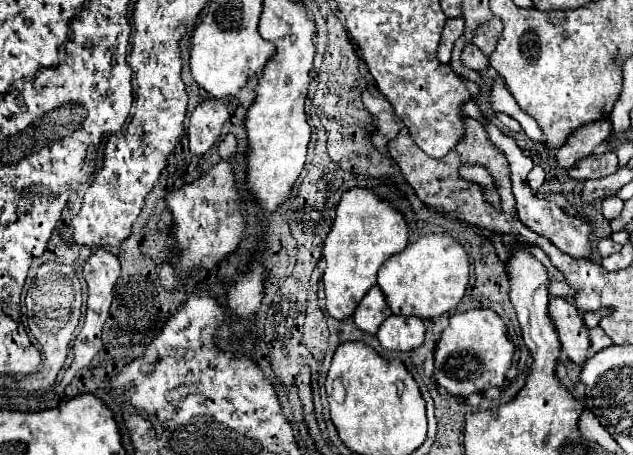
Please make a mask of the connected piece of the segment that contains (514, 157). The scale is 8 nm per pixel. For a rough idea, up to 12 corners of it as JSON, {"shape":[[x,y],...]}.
{"shape":[[485,126],[511,164],[519,220],[573,258],[593,252],[591,226],[535,198],[533,168],[513,138]]}

